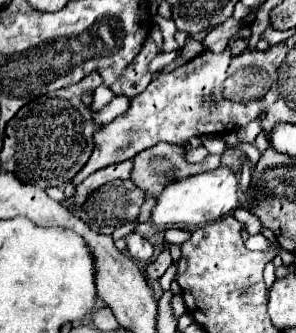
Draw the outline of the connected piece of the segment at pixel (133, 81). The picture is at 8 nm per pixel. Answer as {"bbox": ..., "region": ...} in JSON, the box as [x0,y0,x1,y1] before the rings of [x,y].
{"bbox":[110,38,158,100],"region":[[[148,38],[144,42],[140,54],[128,64],[126,72],[122,72],[122,76],[110,86],[110,90],[116,96],[128,96],[130,100],[134,96],[138,96],[138,92],[144,92],[146,86],[152,82],[152,74],[148,72],[148,64],[156,54],[158,54],[158,48],[156,48],[154,40]]]}

